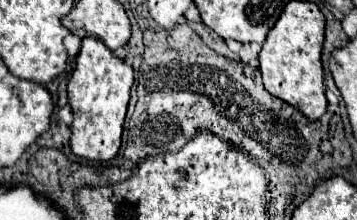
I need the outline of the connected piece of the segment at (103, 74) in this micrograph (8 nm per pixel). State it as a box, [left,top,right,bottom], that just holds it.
[67,38,133,160]

